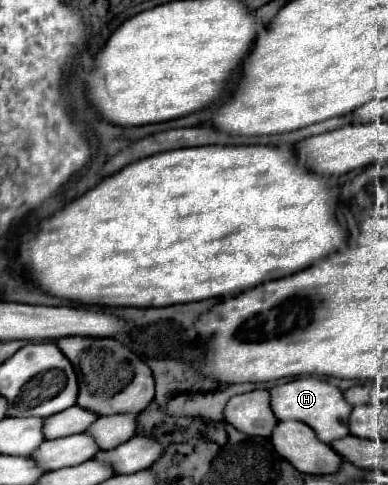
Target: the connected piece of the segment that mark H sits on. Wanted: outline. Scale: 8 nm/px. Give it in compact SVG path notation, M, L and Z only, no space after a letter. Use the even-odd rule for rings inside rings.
M315 375L309 377L299 377L295 381L277 385L271 389L271 409L275 411L279 421L303 421L311 425L317 433L317 437L325 443L337 441L339 437L349 435L349 415L353 411L353 405L345 399L343 391L325 379L319 379Z

